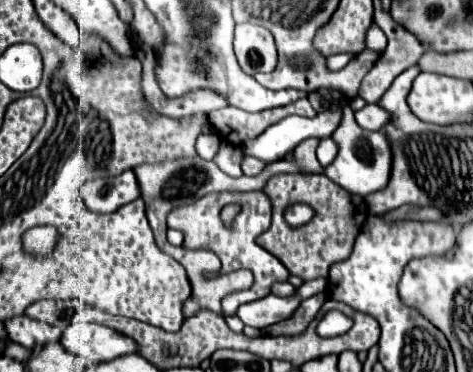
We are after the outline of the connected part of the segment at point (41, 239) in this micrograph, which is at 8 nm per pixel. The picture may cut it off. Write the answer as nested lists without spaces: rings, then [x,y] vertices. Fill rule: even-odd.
[[[39,226],[39,228],[31,228],[25,232],[23,236],[23,246],[27,252],[43,256],[47,254],[57,242],[57,230],[53,230],[51,226]]]

